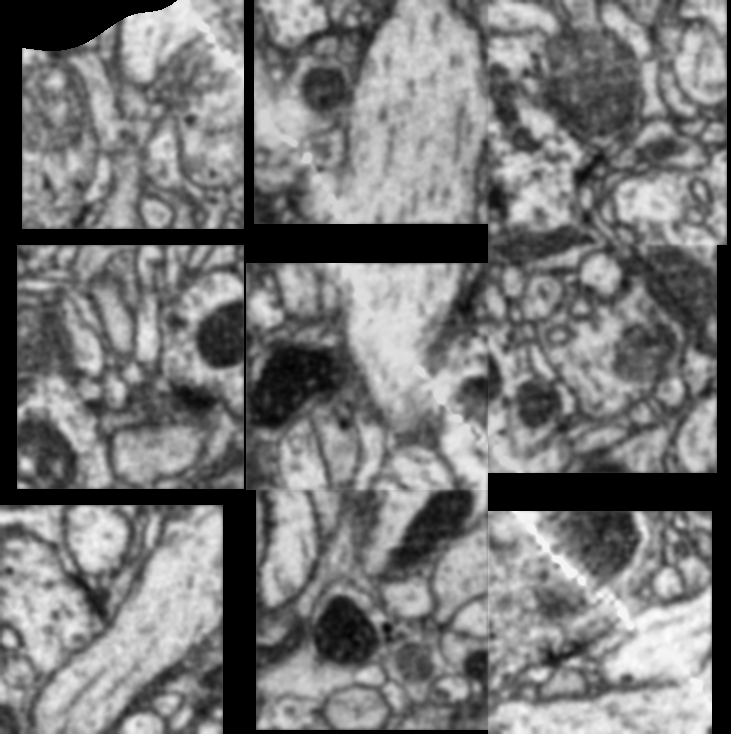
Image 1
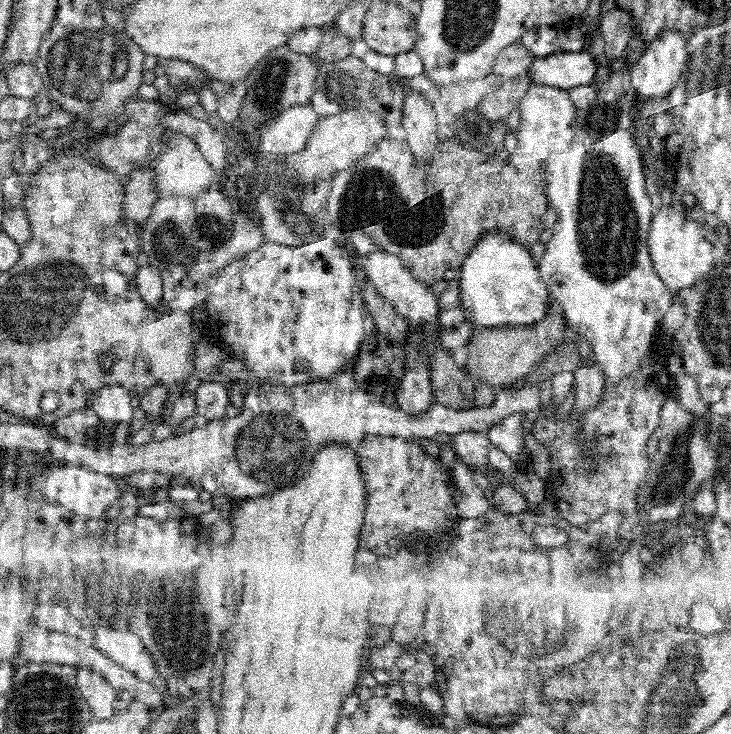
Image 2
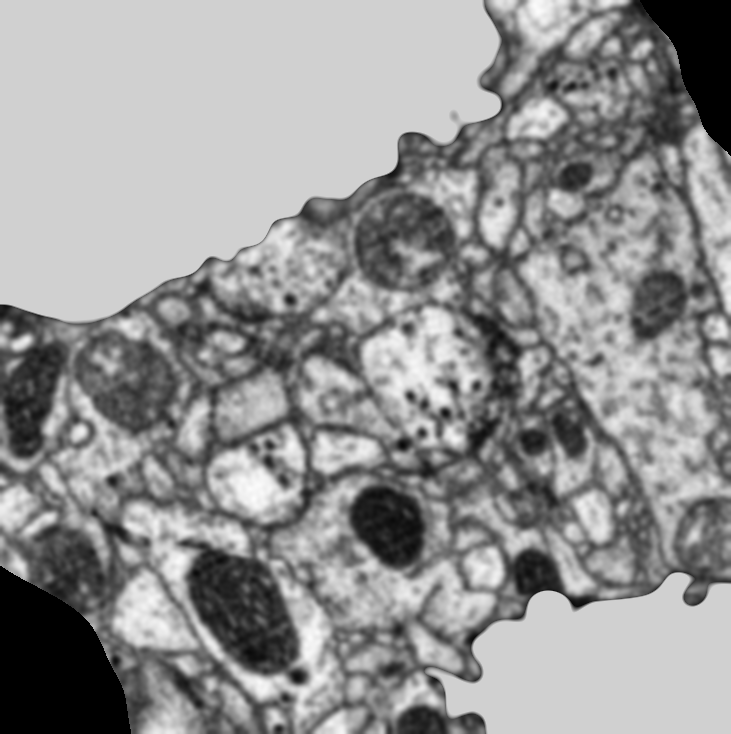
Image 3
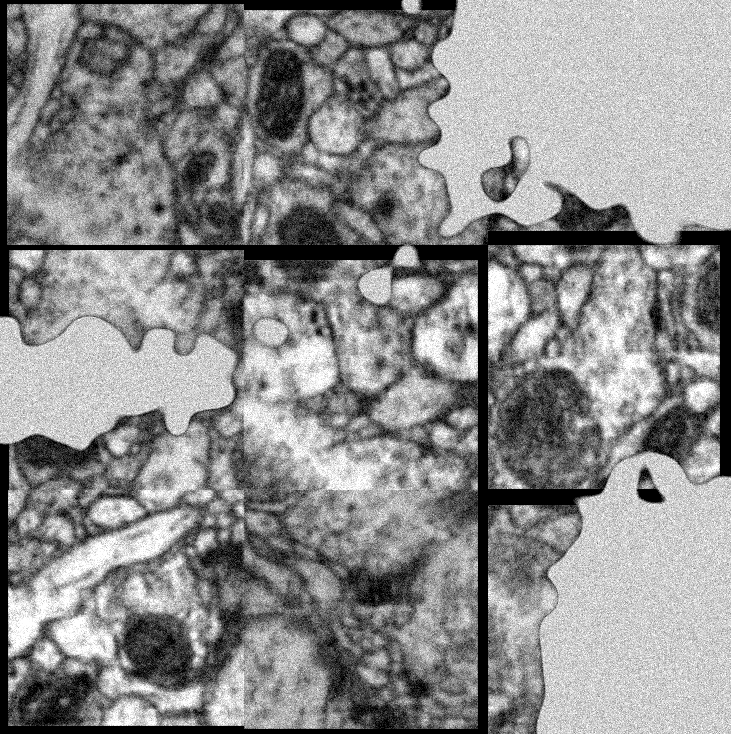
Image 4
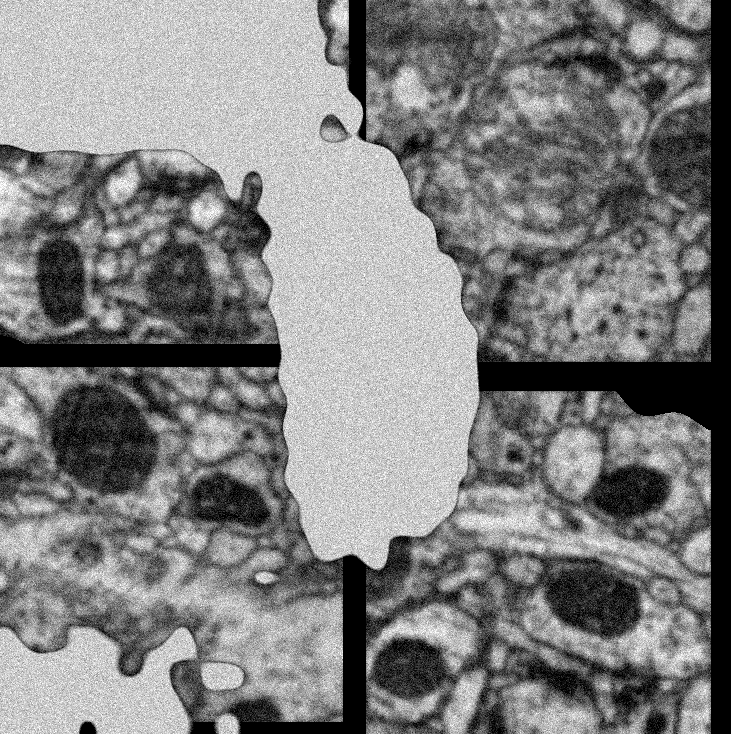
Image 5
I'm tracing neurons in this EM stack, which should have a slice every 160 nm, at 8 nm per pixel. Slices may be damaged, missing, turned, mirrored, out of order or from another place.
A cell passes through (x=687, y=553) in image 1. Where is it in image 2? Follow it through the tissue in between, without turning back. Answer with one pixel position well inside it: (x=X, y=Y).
(x=38, y=5)

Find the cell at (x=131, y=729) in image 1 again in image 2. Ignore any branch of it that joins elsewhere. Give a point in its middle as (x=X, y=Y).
(x=565, y=70)

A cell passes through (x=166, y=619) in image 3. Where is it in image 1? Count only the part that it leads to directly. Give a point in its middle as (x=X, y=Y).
(x=97, y=538)

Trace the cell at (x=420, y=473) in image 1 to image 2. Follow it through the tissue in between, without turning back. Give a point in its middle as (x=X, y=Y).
(x=409, y=296)

